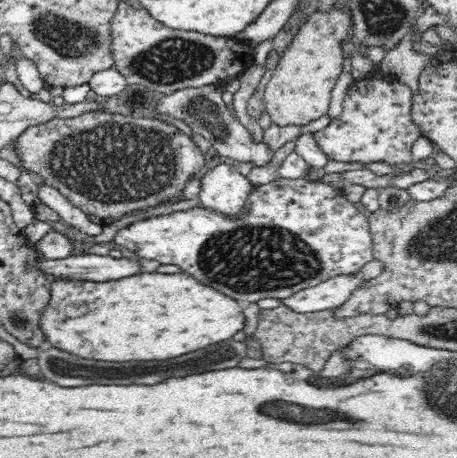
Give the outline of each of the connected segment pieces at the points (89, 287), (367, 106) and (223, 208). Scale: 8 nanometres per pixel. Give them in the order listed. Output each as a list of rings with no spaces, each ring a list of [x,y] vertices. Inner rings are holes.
[[[183,273],[134,274],[122,280],[110,282],[84,282],[80,280],[56,280],[51,284],[51,296],[40,325],[46,333],[47,346],[72,352],[80,358],[128,362],[128,360],[168,360],[176,358],[222,340],[230,340],[246,326],[246,316],[234,298],[200,284],[191,275]]]
[[[387,75],[380,76],[379,80],[354,82],[344,95],[340,116],[312,136],[332,161],[409,163],[410,148],[421,136],[410,118],[412,95],[411,88]]]
[[[220,163],[199,178],[198,199],[203,207],[235,215],[245,205],[252,183],[234,165]]]

